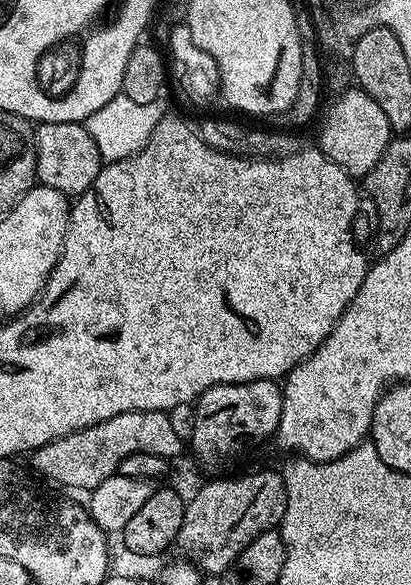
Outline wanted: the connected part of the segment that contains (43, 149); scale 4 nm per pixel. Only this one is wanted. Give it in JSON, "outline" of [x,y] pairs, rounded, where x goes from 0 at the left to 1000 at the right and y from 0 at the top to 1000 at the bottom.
{"outline":[[[92,210],[85,234],[85,282],[90,284],[90,313],[105,320],[144,323],[163,337],[197,333],[241,303],[251,274],[231,234],[207,219],[204,210]]]}

